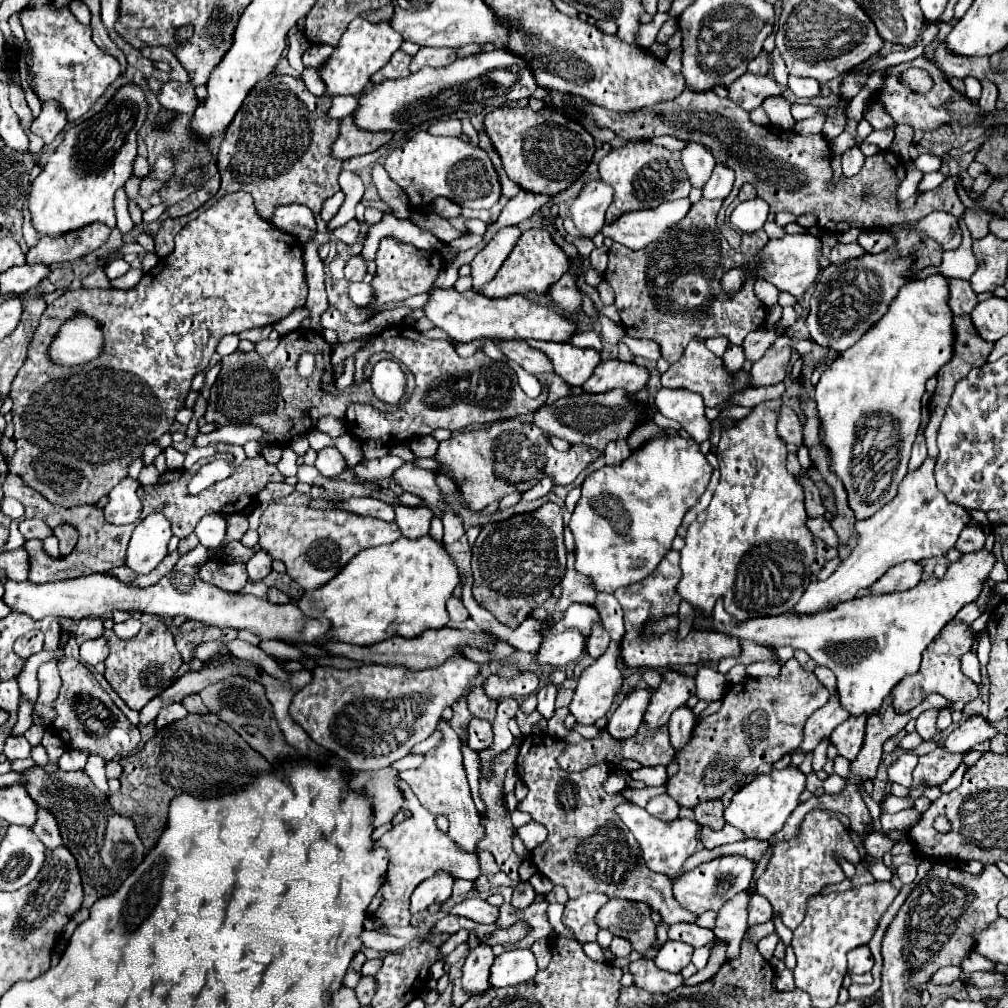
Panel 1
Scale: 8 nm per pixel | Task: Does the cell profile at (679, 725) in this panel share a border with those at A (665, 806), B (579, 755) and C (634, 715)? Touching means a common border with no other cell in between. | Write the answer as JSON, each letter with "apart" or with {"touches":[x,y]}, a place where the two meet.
{"A":"apart","B":{"touches":[669,737]},"C":"apart"}

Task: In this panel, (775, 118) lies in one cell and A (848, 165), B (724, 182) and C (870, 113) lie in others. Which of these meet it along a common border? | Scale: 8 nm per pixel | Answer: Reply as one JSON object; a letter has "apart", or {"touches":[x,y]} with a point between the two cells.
{"A":"apart","B":"apart","C":"apart"}

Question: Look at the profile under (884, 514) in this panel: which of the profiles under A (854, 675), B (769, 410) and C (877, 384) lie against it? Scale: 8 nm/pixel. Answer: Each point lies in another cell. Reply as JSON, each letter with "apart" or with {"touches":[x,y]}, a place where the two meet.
{"A":{"touches":[821,609]},"B":{"touches":[801,595]},"C":{"touches":[886,502]}}

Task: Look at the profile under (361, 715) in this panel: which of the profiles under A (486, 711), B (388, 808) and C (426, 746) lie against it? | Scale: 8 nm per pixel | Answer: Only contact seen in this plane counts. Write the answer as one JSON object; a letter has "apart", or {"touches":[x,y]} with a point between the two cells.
{"A":{"touches":[468,691]},"B":{"touches":[373,770]},"C":{"touches":[422,740]}}

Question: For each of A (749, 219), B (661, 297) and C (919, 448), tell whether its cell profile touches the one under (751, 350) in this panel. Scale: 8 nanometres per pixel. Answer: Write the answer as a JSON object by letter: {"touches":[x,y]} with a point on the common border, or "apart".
{"A":"apart","B":{"touches":[750,332]},"C":"apart"}

